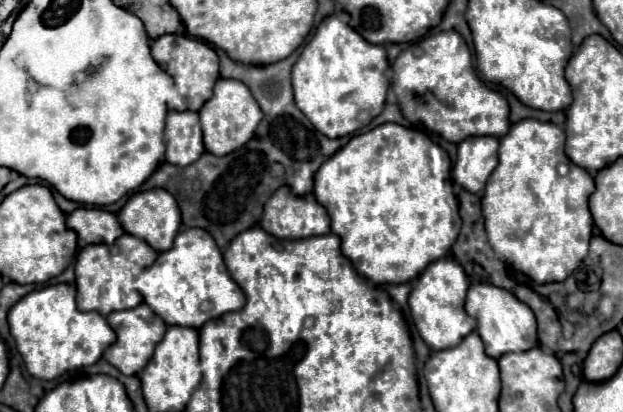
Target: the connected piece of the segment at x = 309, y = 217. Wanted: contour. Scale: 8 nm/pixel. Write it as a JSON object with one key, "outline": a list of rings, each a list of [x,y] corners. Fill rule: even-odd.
{"outline":[[[286,186],[276,190],[272,198],[264,206],[264,214],[260,220],[260,228],[266,230],[268,234],[280,238],[280,240],[300,240],[300,238],[310,238],[310,236],[322,236],[330,232],[330,218],[322,206],[318,206],[316,198],[310,196],[294,196]]]}

